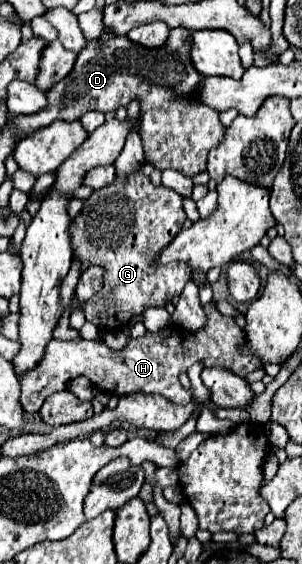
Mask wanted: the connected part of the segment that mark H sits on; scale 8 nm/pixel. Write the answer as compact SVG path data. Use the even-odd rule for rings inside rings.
M208 303L204 307L204 313L208 315L208 323L198 333L190 333L180 329L178 325L168 325L166 329L158 333L146 333L144 337L130 339L128 345L120 351L108 349L102 341L58 341L54 339L46 347L46 355L42 359L42 365L38 365L34 371L28 371L26 377L20 379L22 395L20 403L24 413L38 413L44 399L56 391L64 391L66 383L74 379L76 375L88 377L98 389L114 393L114 395L128 395L128 393L152 393L162 395L170 403L186 405L190 403L188 391L180 385L178 375L186 371L192 363L204 361L206 367L224 367L234 371L236 375L244 377L250 371L258 369L260 363L254 357L242 355L238 351L238 345L242 343L242 329L234 323L232 317L224 317L216 311L214 303Z

